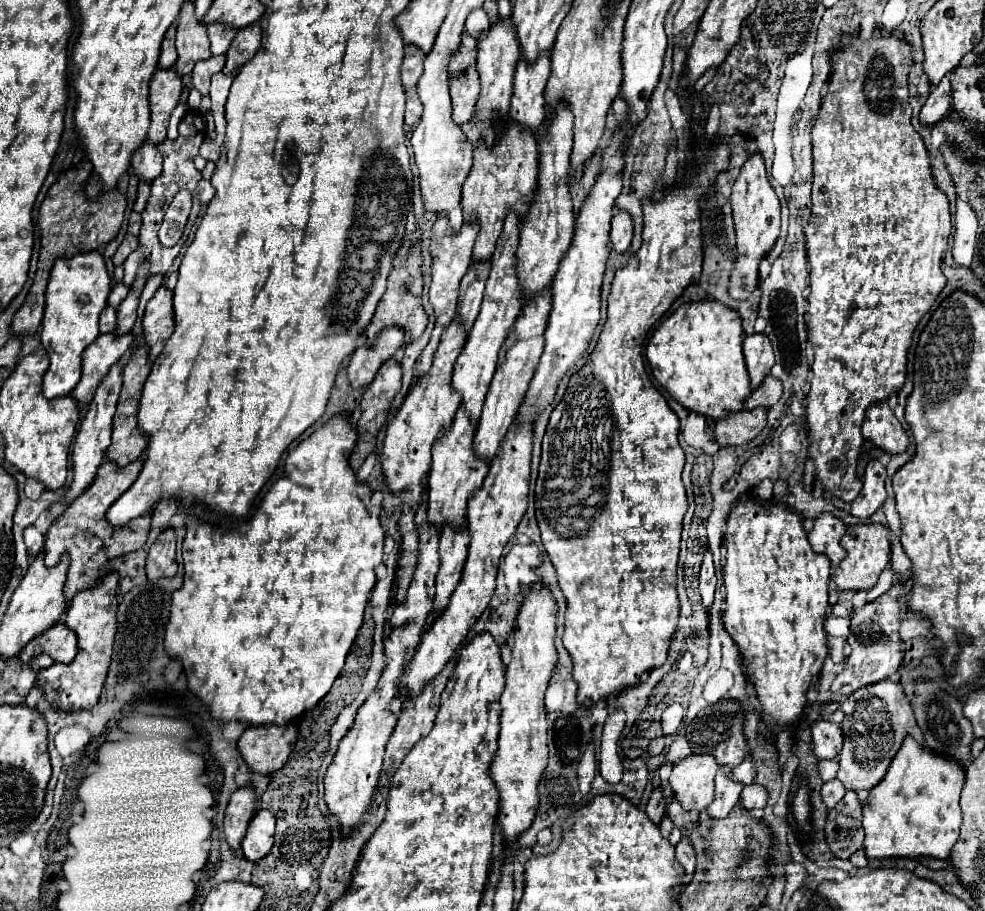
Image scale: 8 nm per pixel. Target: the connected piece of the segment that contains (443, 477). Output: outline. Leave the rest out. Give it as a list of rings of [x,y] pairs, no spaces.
[[[458,407],[454,421],[450,429],[440,435],[434,441],[432,447],[432,467],[430,467],[430,501],[428,501],[428,517],[434,521],[436,527],[442,527],[444,523],[454,523],[454,527],[460,527],[466,517],[466,503],[472,491],[482,487],[484,477],[488,475],[488,465],[474,453],[474,435],[476,435],[476,423],[472,423],[470,415],[464,411],[464,407]]]

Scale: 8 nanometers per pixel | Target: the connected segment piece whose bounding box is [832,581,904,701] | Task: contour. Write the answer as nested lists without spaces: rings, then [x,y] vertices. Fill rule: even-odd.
[[[894,581],[892,589],[884,593],[880,599],[874,603],[868,603],[862,609],[856,609],[852,615],[852,625],[850,625],[850,637],[848,645],[852,653],[846,659],[844,671],[834,679],[832,683],[832,693],[838,693],[844,699],[848,699],[856,689],[862,689],[866,685],[890,679],[900,663],[902,663],[902,653],[900,653],[900,607],[902,603],[896,601],[896,595],[902,591],[904,581]]]

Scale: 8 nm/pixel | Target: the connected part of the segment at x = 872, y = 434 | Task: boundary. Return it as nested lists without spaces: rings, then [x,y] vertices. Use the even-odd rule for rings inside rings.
[[[876,403],[866,411],[862,437],[876,449],[882,449],[890,455],[898,455],[908,449],[908,435],[890,411],[888,403]]]

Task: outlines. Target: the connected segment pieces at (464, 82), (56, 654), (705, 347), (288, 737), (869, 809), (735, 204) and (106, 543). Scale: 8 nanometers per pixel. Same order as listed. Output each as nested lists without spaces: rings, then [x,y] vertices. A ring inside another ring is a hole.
[[[462,33],[462,41],[450,57],[450,97],[452,97],[452,121],[456,125],[468,123],[474,115],[474,105],[480,93],[480,81],[476,71],[478,45],[476,39],[468,33]]]
[[[56,623],[42,635],[34,637],[28,645],[24,645],[18,657],[22,661],[30,661],[32,657],[48,653],[56,663],[70,663],[78,651],[76,643],[78,643],[76,633],[68,629],[66,623]]]
[[[700,301],[700,303],[686,303],[682,305],[674,315],[670,315],[652,335],[648,347],[646,347],[646,357],[652,369],[652,375],[656,381],[688,411],[700,413],[704,417],[712,419],[724,419],[734,411],[744,409],[744,399],[752,393],[750,389],[750,379],[748,371],[744,365],[744,355],[742,355],[742,319],[734,309],[722,307],[718,301]]]
[[[250,725],[238,741],[238,749],[252,771],[270,775],[278,771],[292,753],[298,729],[288,725]]]
[[[906,737],[904,747],[894,757],[888,773],[874,789],[870,789],[862,807],[862,827],[866,833],[864,851],[868,859],[948,859],[962,825],[962,787],[964,777],[954,763],[946,763],[940,755],[930,755],[930,751]]]
[[[760,153],[752,155],[732,189],[732,215],[734,215],[734,225],[736,225],[736,259],[734,259],[734,269],[730,275],[730,285],[728,293],[732,299],[748,299],[752,291],[758,287],[758,267],[760,261],[772,251],[778,233],[780,233],[780,201],[768,183],[766,169],[764,169],[764,159]]]
[[[104,459],[104,463],[98,469],[98,475],[94,479],[94,483],[90,485],[90,489],[80,495],[48,529],[46,533],[46,559],[44,563],[48,567],[54,567],[58,563],[58,559],[62,557],[62,553],[68,553],[72,563],[68,569],[68,579],[66,579],[66,597],[72,599],[78,591],[82,589],[90,589],[98,583],[100,577],[100,569],[114,557],[120,557],[124,553],[136,551],[146,543],[146,535],[150,529],[150,517],[152,511],[132,519],[128,525],[124,527],[112,527],[106,521],[106,511],[108,507],[126,491],[130,489],[130,485],[138,479],[138,473],[142,469],[144,459],[136,459],[134,463],[126,465],[126,467],[118,467],[112,459]]]

